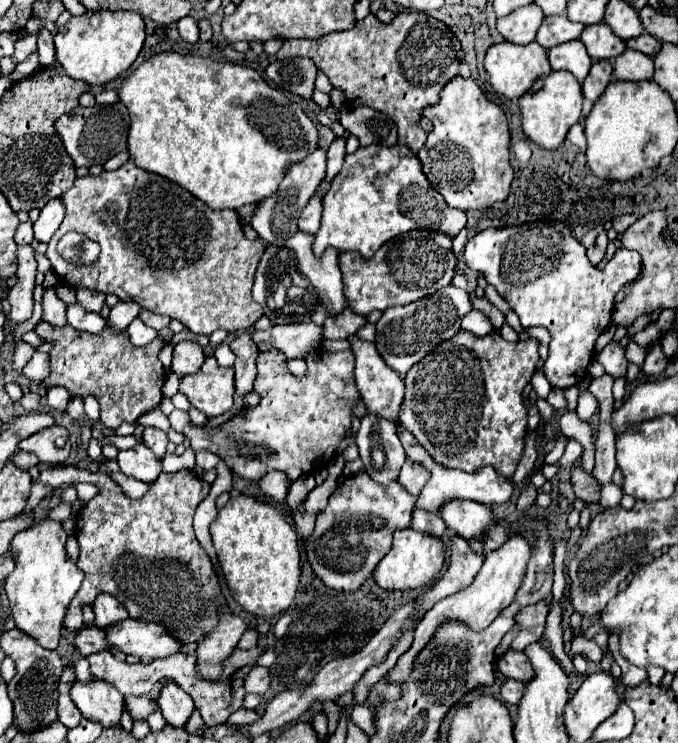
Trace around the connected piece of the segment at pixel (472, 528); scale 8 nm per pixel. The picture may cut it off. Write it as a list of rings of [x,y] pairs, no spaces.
[[[450,500],[440,508],[444,524],[466,540],[482,538],[484,530],[494,524],[494,514],[488,506],[472,500]]]

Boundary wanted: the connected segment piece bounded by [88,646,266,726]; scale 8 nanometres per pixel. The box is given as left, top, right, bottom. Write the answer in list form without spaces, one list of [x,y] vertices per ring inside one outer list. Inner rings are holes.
[[[256,646],[252,650],[240,650],[236,648],[224,662],[222,662],[222,676],[218,680],[204,680],[198,674],[198,658],[196,654],[174,654],[168,658],[155,659],[150,664],[128,664],[124,660],[116,660],[110,652],[98,652],[88,656],[90,662],[90,672],[94,676],[100,676],[104,680],[108,680],[110,684],[114,684],[124,696],[141,696],[148,694],[152,690],[152,686],[164,678],[174,680],[178,686],[182,686],[194,700],[194,704],[200,708],[200,714],[206,722],[206,726],[216,726],[216,724],[224,724],[228,720],[228,716],[236,710],[242,708],[244,704],[244,676],[250,672],[250,664],[254,666],[258,662],[258,658],[264,654],[266,650]]]

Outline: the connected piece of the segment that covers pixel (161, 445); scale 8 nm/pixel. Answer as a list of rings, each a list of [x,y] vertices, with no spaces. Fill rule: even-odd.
[[[144,428],[142,434],[142,444],[148,446],[156,456],[164,456],[166,454],[166,444],[168,444],[168,436],[166,432],[158,430],[158,428]]]

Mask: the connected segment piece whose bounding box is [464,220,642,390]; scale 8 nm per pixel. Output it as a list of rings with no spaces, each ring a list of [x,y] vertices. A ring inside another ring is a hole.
[[[536,220],[508,228],[486,228],[472,236],[464,246],[464,262],[468,268],[480,272],[490,286],[498,290],[498,294],[510,304],[510,308],[518,314],[524,330],[532,326],[544,326],[550,332],[548,358],[544,362],[544,376],[552,384],[552,388],[570,388],[576,386],[584,376],[586,366],[594,354],[596,338],[608,328],[614,310],[614,296],[620,288],[640,274],[642,260],[638,252],[618,250],[614,258],[604,266],[596,268],[586,258],[586,248],[572,236],[572,230],[556,220]]]

